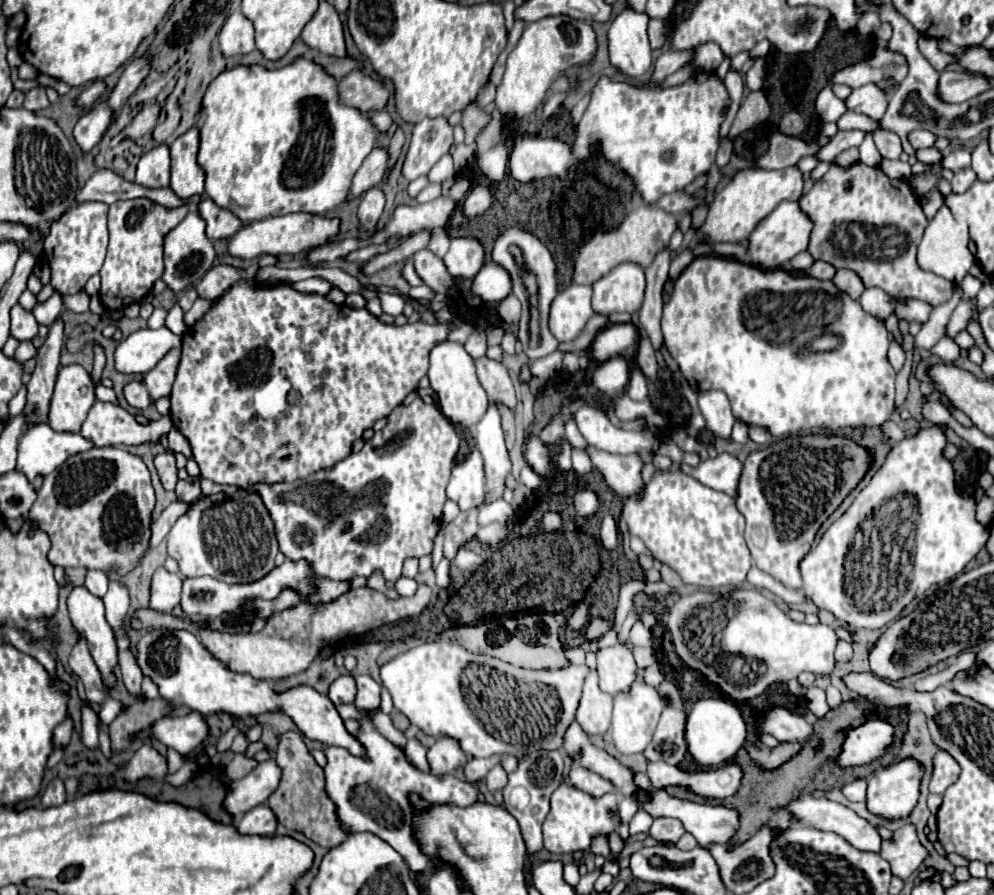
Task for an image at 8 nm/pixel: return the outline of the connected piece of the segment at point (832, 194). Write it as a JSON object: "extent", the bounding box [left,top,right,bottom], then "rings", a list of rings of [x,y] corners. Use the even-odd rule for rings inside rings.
{"extent":[798,162,952,306],"rings":[[[854,162],[850,166],[830,164],[830,170],[798,200],[798,204],[814,222],[814,230],[810,234],[812,244],[808,246],[814,260],[830,262],[834,268],[850,268],[862,278],[866,288],[882,288],[896,300],[914,298],[938,306],[952,298],[952,282],[936,276],[934,272],[926,272],[916,264],[916,246],[922,240],[928,220],[908,180],[890,180],[878,166],[866,166],[864,162]]]}

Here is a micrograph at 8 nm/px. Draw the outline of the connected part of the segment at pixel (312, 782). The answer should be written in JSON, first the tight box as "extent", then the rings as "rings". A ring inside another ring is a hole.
{"extent":[268,732,346,848],"rings":[[[298,732],[278,734],[278,748],[274,760],[282,768],[282,780],[278,782],[278,788],[270,794],[268,806],[278,816],[280,824],[284,824],[288,830],[302,832],[306,838],[320,844],[322,848],[334,848],[344,842],[346,832],[340,830],[334,814],[334,804],[324,792],[322,768],[310,756],[306,744],[302,742],[302,736]]]}

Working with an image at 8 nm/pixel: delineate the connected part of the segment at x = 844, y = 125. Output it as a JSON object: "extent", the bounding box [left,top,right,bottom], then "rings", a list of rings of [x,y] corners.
{"extent":[836,112,878,132],"rings":[[[844,112],[836,124],[840,130],[866,130],[866,132],[878,130],[878,122],[856,112]]]}

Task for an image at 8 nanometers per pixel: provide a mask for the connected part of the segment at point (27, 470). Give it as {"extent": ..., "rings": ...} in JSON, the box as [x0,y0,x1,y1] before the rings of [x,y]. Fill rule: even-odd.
{"extent":[16,424,94,480],"rings":[[[34,424],[28,426],[18,440],[16,470],[24,472],[28,480],[34,480],[36,474],[48,476],[68,456],[90,448],[94,448],[94,444],[90,444],[90,440],[86,440],[82,434],[54,432],[48,424]]]}

